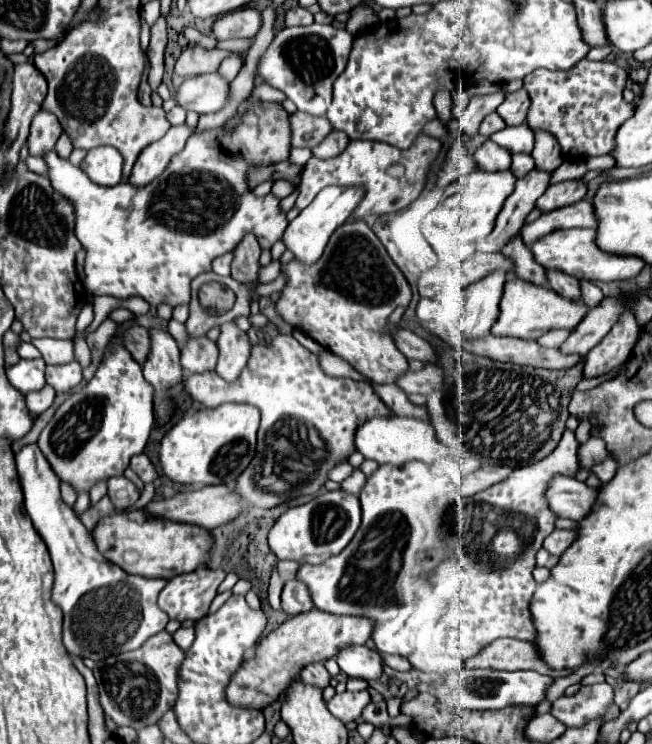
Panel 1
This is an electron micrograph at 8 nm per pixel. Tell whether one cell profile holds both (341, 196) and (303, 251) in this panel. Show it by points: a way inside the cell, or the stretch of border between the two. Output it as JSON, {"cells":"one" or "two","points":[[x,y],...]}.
{"cells":"one","points":[[338,203],[324,215]]}

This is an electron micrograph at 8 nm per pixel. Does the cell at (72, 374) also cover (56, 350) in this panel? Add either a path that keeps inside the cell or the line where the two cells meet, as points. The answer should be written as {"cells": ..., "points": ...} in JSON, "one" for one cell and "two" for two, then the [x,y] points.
{"cells":"two","points":[[47,364],[59,365],[69,363],[72,359],[75,358]]}

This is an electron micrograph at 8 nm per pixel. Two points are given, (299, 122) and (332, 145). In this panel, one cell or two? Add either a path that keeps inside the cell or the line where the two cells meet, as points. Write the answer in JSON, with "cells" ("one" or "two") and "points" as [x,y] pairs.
{"cells":"two","points":[[312,150],[314,147],[316,147],[316,145],[319,145],[324,140],[324,137],[326,137],[326,135],[329,135],[333,130]]}

